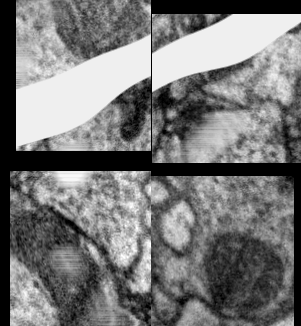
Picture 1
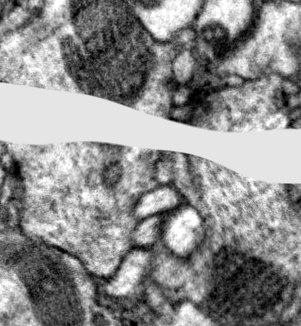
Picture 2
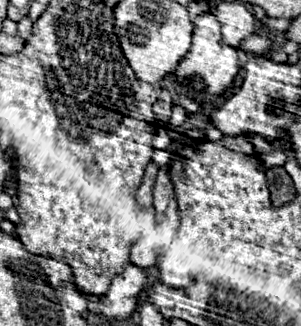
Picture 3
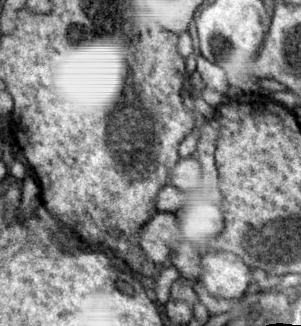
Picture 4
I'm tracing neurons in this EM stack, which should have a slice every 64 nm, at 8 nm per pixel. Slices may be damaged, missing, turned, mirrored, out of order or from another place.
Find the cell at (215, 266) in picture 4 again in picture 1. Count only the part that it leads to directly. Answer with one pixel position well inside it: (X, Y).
(195, 321)

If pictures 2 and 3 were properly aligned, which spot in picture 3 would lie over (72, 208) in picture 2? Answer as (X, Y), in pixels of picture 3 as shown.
(71, 208)

